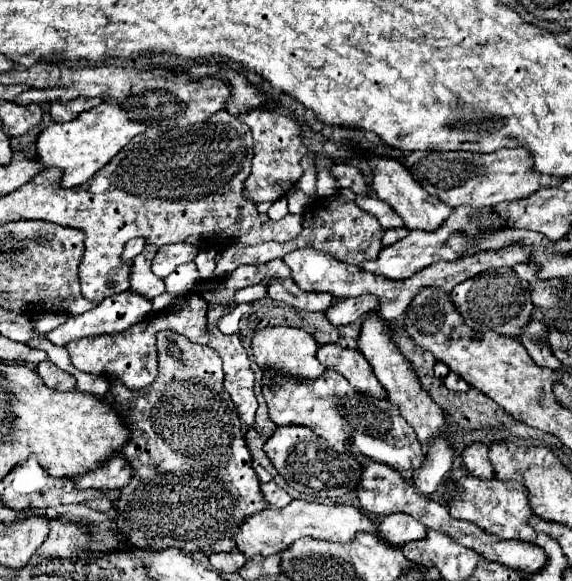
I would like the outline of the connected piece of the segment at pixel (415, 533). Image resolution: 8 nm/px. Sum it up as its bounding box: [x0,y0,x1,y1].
[379,513,425,547]

